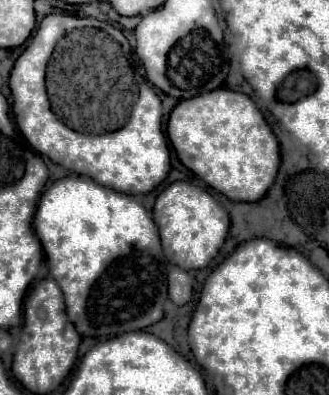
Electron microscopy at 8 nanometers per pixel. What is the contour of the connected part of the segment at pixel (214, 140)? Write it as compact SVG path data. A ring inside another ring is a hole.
M215 89L211 93L203 93L191 99L181 101L169 115L169 123L166 130L167 137L179 155L181 163L199 175L211 189L225 195L233 201L257 201L265 195L265 191L271 187L277 169L279 169L279 143L265 123L261 111L255 107L255 103L239 91L229 89Z

